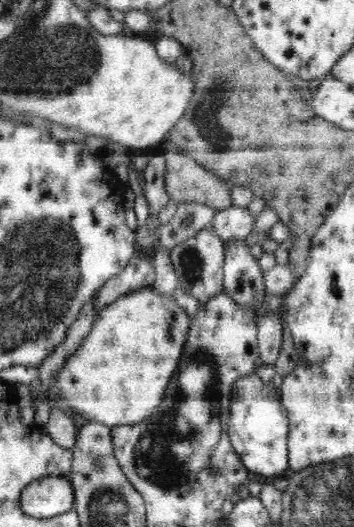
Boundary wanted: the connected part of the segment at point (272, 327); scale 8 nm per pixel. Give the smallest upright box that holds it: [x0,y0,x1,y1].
[258,312,283,364]

